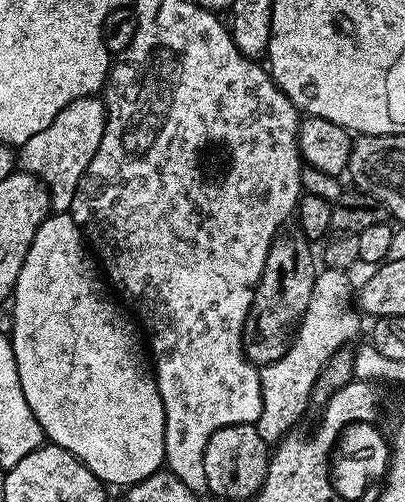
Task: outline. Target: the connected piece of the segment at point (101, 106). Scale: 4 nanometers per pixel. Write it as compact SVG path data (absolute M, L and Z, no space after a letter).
M96 95L84 96L71 102L47 126L47 130L39 130L39 134L31 134L25 144L19 148L19 164L32 176L40 176L45 181L54 197L71 198L75 194L75 186L79 186L79 178L87 170L91 158L95 158L95 150L99 150L99 142L103 142L105 129L105 101Z

